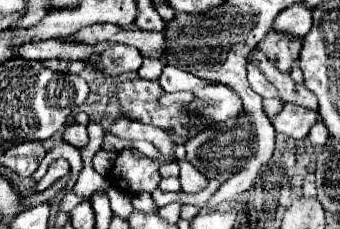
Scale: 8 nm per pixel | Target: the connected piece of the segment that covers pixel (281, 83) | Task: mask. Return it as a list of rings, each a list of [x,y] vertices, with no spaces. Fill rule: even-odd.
[[[255,50],[253,58],[255,58],[255,62],[259,62],[267,80],[271,80],[273,86],[279,90],[279,96],[283,102],[311,108],[313,112],[317,112],[317,98],[305,86],[295,84],[289,74],[279,74],[279,70],[275,66],[271,66],[271,62],[267,62],[267,56],[261,50]]]

